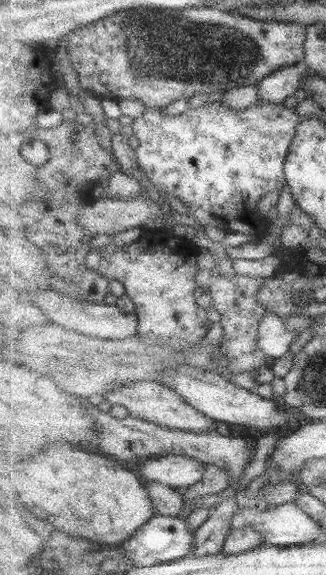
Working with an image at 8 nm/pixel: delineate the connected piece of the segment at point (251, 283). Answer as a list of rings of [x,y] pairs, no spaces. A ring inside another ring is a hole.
[[[217,276],[211,278],[212,292],[210,296],[214,300],[214,308],[221,315],[220,325],[223,328],[221,348],[233,374],[253,372],[257,368],[268,367],[266,365],[266,353],[260,347],[260,326],[262,317],[268,312],[265,306],[257,301],[258,289],[264,284],[265,278],[234,276]]]

